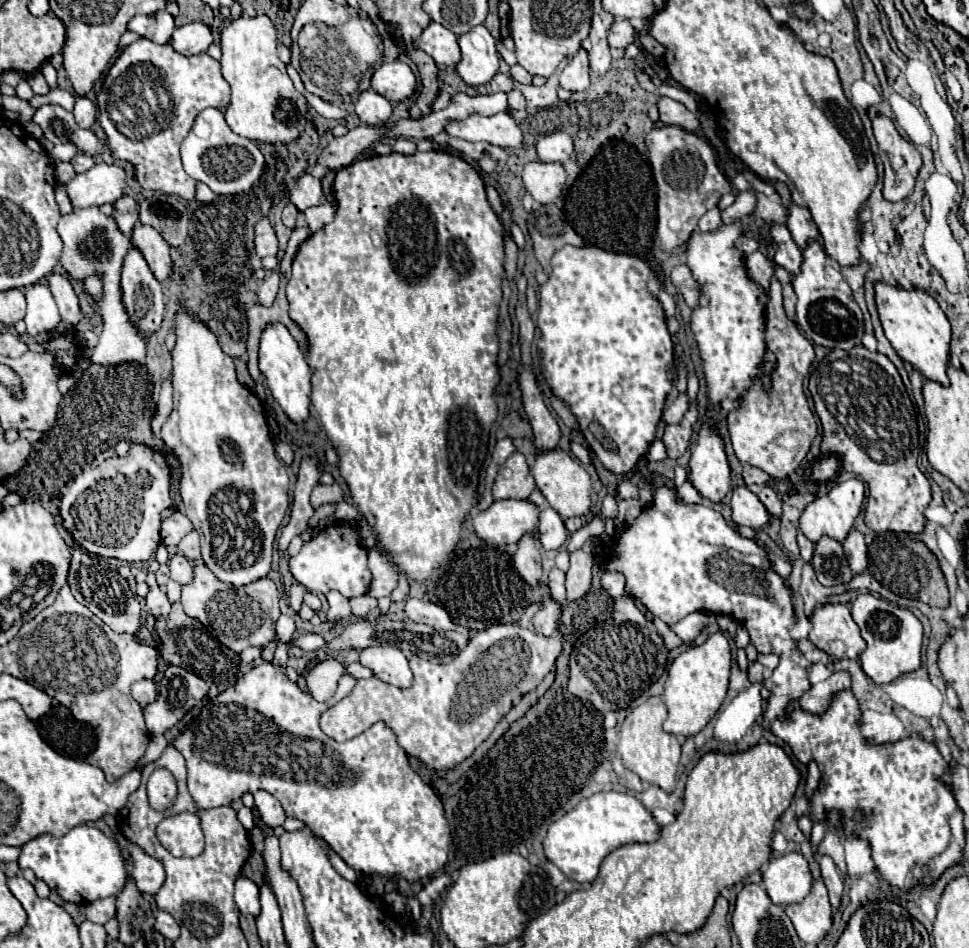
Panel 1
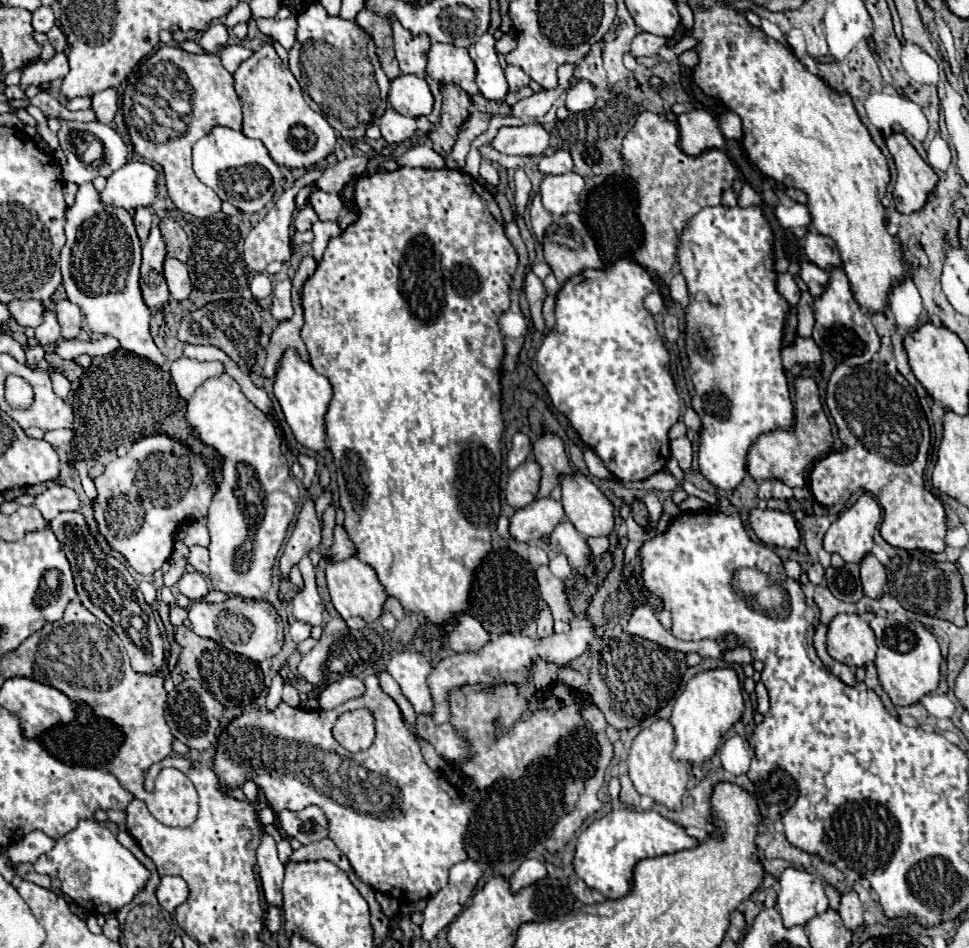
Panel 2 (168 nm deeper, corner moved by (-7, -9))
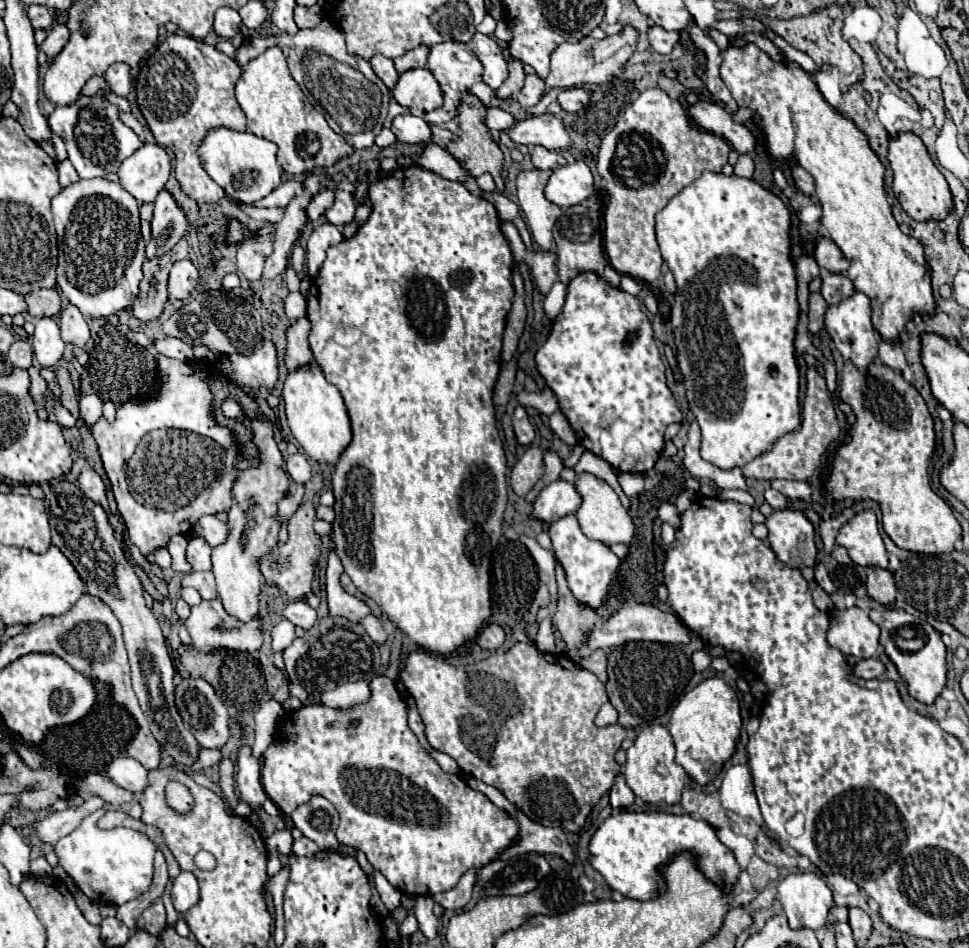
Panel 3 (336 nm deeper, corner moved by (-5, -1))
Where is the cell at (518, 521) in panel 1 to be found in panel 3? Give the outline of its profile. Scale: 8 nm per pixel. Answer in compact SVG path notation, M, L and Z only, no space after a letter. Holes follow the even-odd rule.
M557 479L539 493L539 497L533 503L531 515L533 519L553 523L569 513L575 513L579 505L581 505L581 497L575 491L573 483Z

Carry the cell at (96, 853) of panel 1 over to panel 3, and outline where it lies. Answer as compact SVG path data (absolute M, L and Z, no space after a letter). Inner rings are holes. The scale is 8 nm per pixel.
M103 809L87 815L75 831L57 841L53 851L59 857L59 865L65 869L65 873L93 903L123 905L139 897L151 885L155 845L143 833L137 833L133 829L99 829L97 823L103 815Z

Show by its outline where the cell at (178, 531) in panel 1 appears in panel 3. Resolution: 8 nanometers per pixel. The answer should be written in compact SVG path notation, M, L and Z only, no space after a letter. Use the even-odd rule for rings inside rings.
M203 515L193 527L193 535L203 537L211 547L215 547L225 541L225 521L215 515Z

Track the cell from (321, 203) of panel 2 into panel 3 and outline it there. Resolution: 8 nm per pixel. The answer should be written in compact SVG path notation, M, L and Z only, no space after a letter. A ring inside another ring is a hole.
M337 189L335 191L335 201L333 201L333 207L329 207L325 211L325 217L329 223L341 227L343 223L349 223L353 221L353 215L355 215L355 199L351 193L343 191L343 189Z

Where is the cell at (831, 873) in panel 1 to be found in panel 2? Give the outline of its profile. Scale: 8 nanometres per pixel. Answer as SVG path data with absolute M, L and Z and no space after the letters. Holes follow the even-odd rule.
M849 891L845 895L841 895L841 909L839 909L839 915L845 923L847 929L855 931L859 927L863 927L863 907L861 907L861 901L857 897L855 891Z

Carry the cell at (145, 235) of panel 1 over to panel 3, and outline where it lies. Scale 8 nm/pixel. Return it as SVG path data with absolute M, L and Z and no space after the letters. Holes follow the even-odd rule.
M189 259L175 261L169 273L169 299L185 299L197 285L197 269Z

